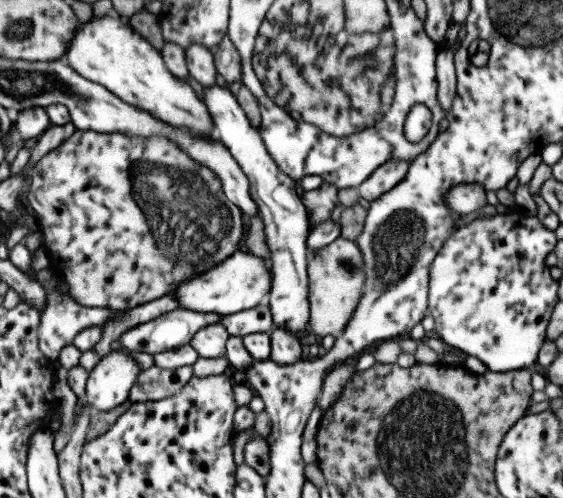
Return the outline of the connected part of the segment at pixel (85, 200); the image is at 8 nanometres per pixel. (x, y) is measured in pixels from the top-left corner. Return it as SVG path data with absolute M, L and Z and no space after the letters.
M76 129L69 138L57 148L49 151L32 167L28 184L27 201L29 205L32 205L39 231L43 234L41 246L45 247L49 254L48 267L55 273L55 276L65 279L69 286L68 295L77 301L77 304L86 307L108 308L117 313L167 296L173 290L177 290L179 283L189 280L189 277L193 275L199 275L201 271L211 269L213 265L233 255L239 250L239 243L247 230L245 213L228 200L217 174L191 160L190 155L178 143L171 141L163 134L144 138L125 132L99 133Z

